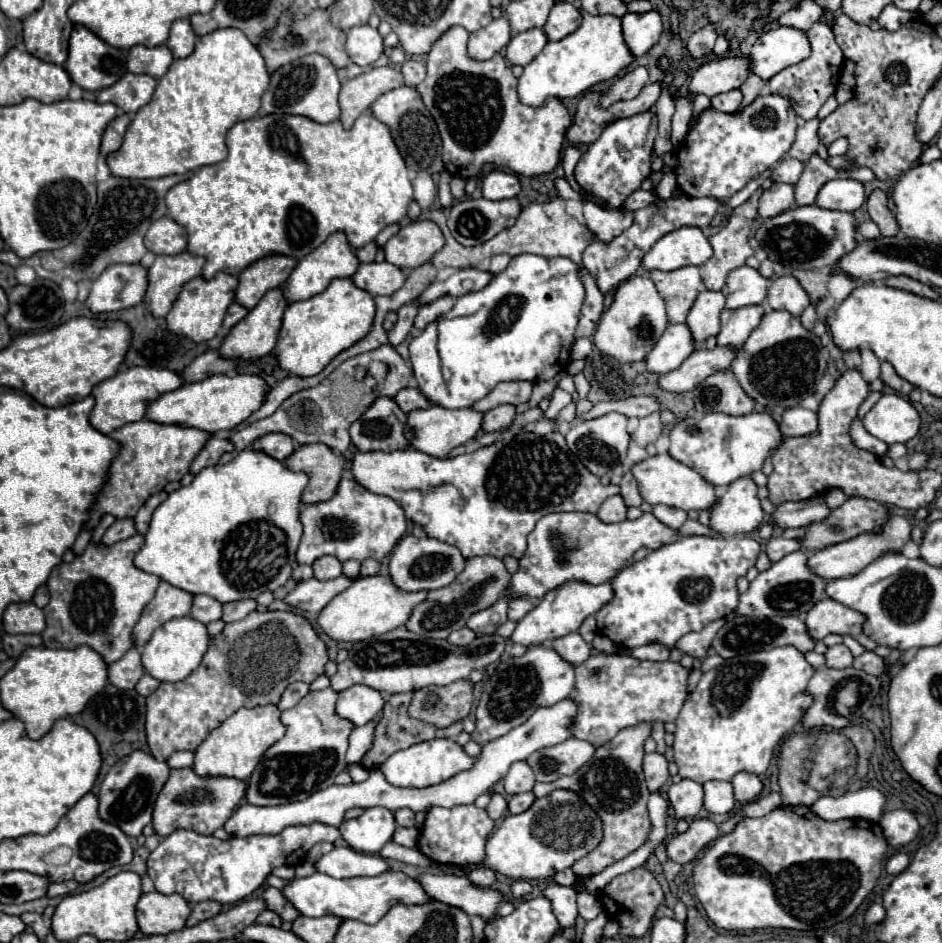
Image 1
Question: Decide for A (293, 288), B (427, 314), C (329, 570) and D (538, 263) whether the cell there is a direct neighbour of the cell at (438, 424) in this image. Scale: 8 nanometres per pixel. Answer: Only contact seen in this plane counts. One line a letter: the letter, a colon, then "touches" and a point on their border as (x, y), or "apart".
A: apart
B: apart
C: apart
D: touches (451, 408)

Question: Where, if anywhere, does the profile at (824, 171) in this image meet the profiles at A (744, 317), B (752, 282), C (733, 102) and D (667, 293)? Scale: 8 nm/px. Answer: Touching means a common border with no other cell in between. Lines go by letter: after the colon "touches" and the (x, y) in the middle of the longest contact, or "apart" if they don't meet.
A: apart
B: apart
C: apart
D: apart

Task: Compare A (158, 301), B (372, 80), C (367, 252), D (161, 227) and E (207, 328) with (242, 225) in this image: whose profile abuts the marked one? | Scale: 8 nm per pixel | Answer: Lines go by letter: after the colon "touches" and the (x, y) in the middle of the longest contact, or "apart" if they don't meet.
A: touches (199, 256)
B: touches (354, 122)
C: touches (365, 244)
D: touches (181, 226)
E: touches (218, 272)

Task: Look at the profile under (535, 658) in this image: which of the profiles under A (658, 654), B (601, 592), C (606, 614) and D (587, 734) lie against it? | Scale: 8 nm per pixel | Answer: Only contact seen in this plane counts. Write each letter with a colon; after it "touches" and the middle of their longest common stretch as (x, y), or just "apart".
A: apart
B: touches (536, 644)
C: apart
D: touches (575, 680)

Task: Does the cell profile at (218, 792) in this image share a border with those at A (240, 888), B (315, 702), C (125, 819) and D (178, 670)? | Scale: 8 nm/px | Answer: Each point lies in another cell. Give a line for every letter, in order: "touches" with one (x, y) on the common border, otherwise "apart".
A: touches (189, 830)
B: touches (246, 790)
C: touches (158, 794)
D: apart

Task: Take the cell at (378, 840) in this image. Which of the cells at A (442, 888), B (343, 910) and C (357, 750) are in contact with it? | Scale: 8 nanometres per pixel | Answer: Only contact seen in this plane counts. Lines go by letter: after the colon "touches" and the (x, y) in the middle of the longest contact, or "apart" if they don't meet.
A: apart
B: apart
C: apart

